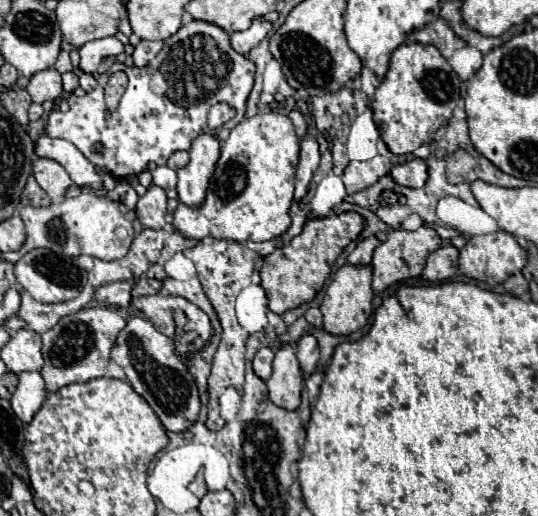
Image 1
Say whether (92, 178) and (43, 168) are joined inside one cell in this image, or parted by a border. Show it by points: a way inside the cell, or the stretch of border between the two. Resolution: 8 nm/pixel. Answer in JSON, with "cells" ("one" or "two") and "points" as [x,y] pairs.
{"cells":"two","points":[[40,158],[49,158],[61,164],[72,179],[73,184]]}

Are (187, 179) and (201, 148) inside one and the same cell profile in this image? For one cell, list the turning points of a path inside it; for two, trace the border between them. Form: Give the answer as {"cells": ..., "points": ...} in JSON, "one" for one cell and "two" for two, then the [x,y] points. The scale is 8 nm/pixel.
{"cells":"one","points":[[195,173]]}

